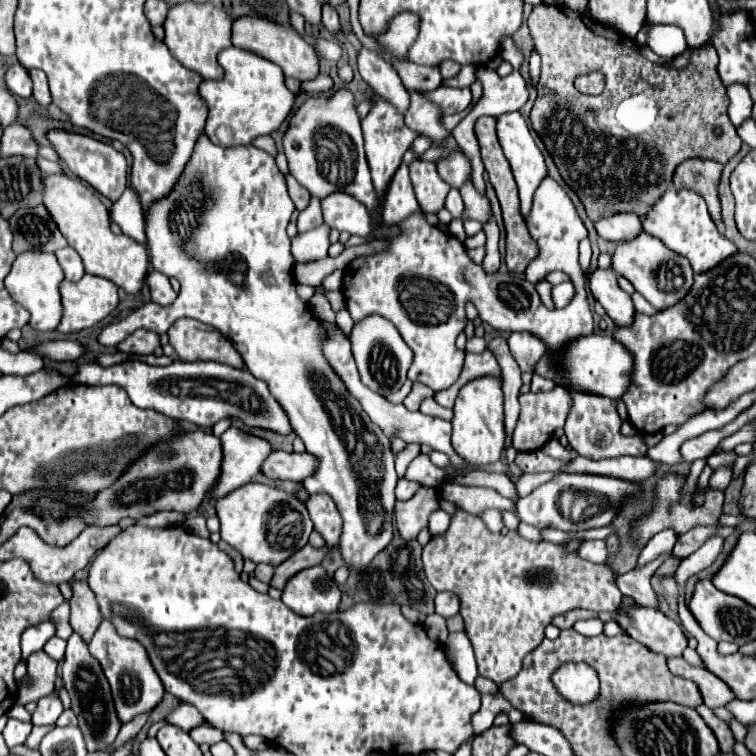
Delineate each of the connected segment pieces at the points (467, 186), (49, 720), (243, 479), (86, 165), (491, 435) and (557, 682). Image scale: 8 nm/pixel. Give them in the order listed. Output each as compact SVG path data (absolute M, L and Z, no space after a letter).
M467 180L459 192L461 192L463 202L465 202L465 218L471 218L471 220L485 224L489 218L489 202L481 194L477 194L472 181Z
M51 692L49 696L37 700L37 710L33 712L33 724L55 724L61 712L63 712L61 698L55 692Z
M231 426L221 434L223 442L223 476L211 492L213 498L223 498L235 488L251 482L251 478L261 470L263 460L273 452L271 444L259 436Z
M53 130L53 132L47 134L47 138L51 140L53 148L61 156L61 160L67 164L67 168L75 176L79 176L81 180L91 184L99 194L107 196L111 202L117 200L123 194L123 190L127 186L127 160L111 144L103 144L103 142L97 142L89 136L69 134L69 132L63 132L63 130Z
M479 376L459 390L453 406L453 444L455 452L471 464L491 464L499 460L505 442L503 390L497 376Z
M563 664L553 672L551 682L571 704L587 706L599 696L599 676L587 664Z

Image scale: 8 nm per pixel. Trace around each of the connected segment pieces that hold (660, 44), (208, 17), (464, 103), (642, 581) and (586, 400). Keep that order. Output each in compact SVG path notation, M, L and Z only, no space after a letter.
M645 18L643 28L647 28L647 48L661 58L675 58L687 48L683 30L675 24L653 24Z
M179 4L169 8L165 20L165 44L171 54L189 70L199 72L205 80L221 80L223 68L217 62L221 50L231 46L233 20L213 4Z
M439 86L433 92L425 92L427 100L433 100L433 104L439 104L443 108L443 114L457 114L466 109L472 101L472 92L470 87L466 88L447 88Z
M671 552L659 556L655 562L647 564L645 568L641 570L631 570L627 574L619 574L617 576L617 584L619 584L619 590L625 594L625 596L633 596L635 602L643 608L655 608L659 610L659 600L657 600L657 594L655 590L651 588L649 584L649 576L655 572L655 568L669 556Z
M565 388L573 400L567 424L565 424L565 434L569 440L569 446L577 450L581 456L591 458L591 460L601 460L601 458L617 458L617 456L643 456L645 444L641 440L625 440L625 436L619 434L621 428L621 416L617 412L617 400L591 394L591 392L579 392L579 390L569 390Z

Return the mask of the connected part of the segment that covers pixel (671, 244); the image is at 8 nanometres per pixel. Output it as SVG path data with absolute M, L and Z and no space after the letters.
M667 190L659 204L655 204L655 208L651 208L651 212L647 214L647 218L643 220L643 230L655 238L659 238L667 248L671 248L673 252L685 256L695 274L699 272L707 272L715 266L719 266L721 262L725 262L727 258L735 256L739 250L733 242L729 242L725 236L719 234L717 226L713 224L709 216L705 200L701 196L697 196L695 192L689 190Z

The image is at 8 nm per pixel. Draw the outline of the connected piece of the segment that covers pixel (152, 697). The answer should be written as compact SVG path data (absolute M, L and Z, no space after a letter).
M103 620L89 642L89 650L101 662L103 672L111 684L113 702L115 702L115 710L117 710L121 724L127 724L135 716L151 712L157 708L165 690L163 690L163 684L161 684L155 668L151 666L149 658L147 658L145 648L137 640L129 640L129 638L119 636L115 632L113 624Z

